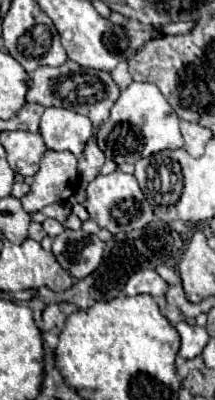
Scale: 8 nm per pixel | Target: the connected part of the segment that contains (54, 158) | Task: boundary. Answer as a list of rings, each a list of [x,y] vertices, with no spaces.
[[[48,150],[34,176],[30,192],[22,196],[26,212],[38,212],[48,204],[66,202],[78,188],[78,160],[72,152]]]

